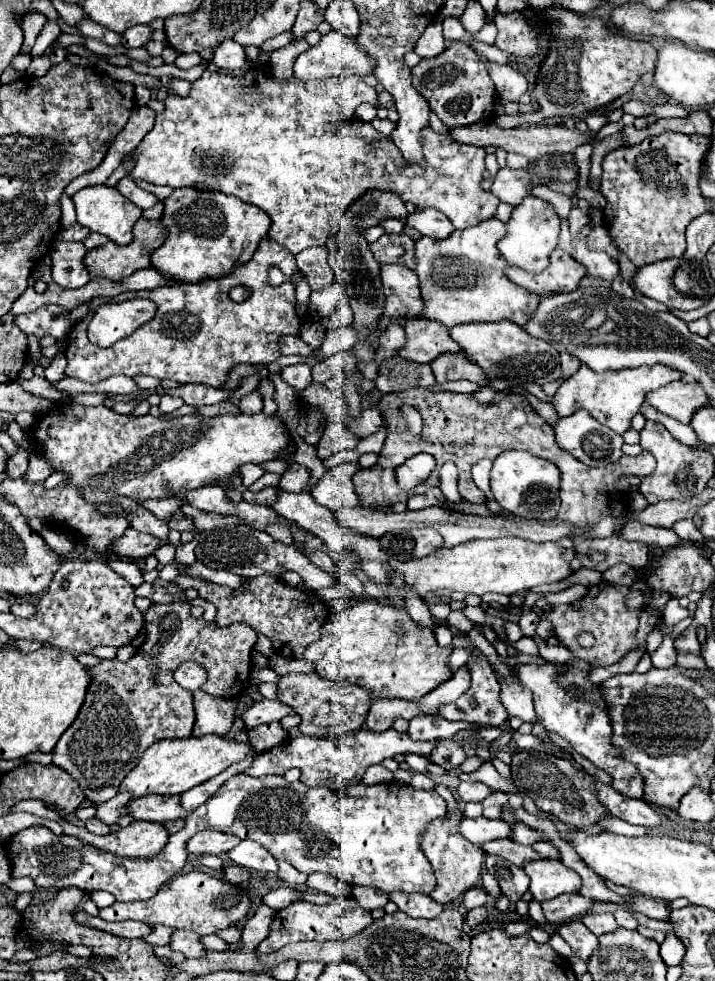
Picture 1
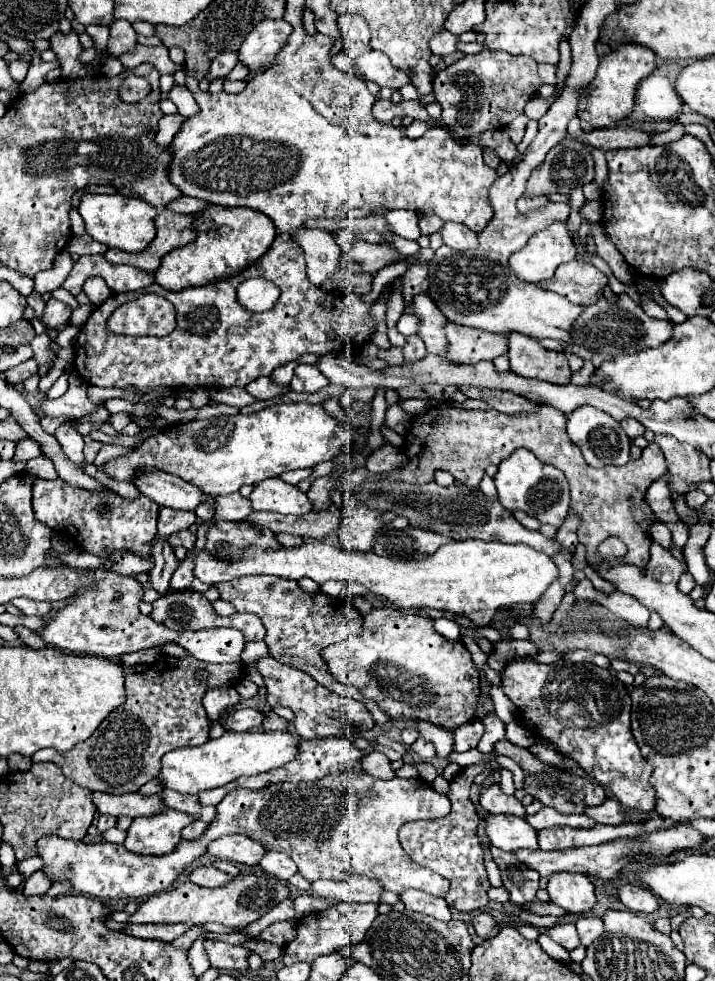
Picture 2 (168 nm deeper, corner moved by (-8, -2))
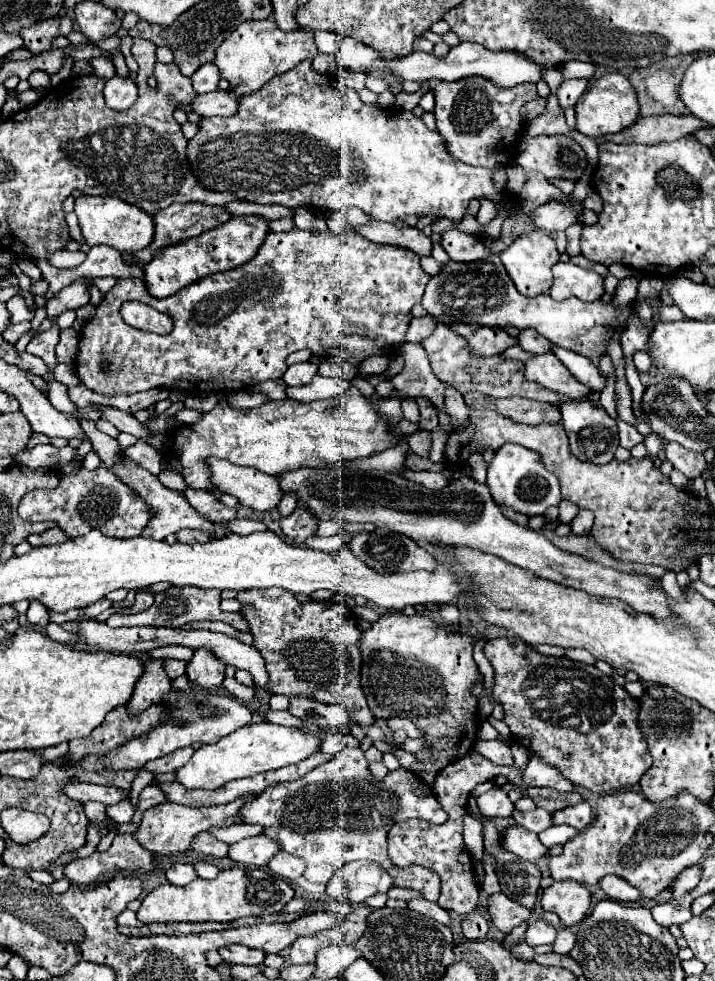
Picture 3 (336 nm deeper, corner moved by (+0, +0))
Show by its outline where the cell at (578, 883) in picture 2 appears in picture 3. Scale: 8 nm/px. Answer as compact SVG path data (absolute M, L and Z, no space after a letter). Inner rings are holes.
M555 881L541 895L541 907L559 915L563 927L583 921L591 905L591 893L585 885L573 881Z

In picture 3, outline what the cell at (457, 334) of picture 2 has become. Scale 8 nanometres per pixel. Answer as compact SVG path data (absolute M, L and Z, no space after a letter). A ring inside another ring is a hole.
M463 325L461 327L461 335L469 341L469 349L475 355L499 355L505 349L517 345L517 337L507 335L503 329L499 327L481 327L481 325Z

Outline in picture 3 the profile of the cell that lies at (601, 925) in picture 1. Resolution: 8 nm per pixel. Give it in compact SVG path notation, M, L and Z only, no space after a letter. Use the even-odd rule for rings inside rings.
M561 929L553 941L553 951L559 955L567 955L575 945L575 933L571 929Z

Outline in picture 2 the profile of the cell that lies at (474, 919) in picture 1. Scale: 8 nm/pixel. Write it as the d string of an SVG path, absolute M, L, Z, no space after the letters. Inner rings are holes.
M483 911L475 913L475 915L473 915L473 919L471 919L471 923L473 923L473 927L475 927L475 933L477 933L479 937L487 937L487 935L491 933L493 925L495 925L493 917L491 917L489 913L483 913Z

